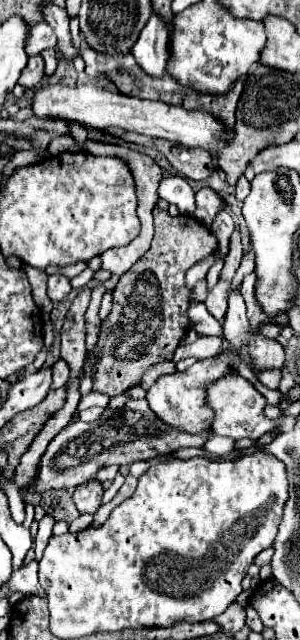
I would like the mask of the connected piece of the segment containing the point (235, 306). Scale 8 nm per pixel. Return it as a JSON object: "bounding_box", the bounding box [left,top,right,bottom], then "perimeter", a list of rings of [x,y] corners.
{"bounding_box":[224,288,284,368],"perimeter":[[[230,288],[228,290],[228,312],[226,312],[226,318],[224,318],[224,336],[228,338],[232,348],[238,350],[242,360],[248,362],[248,364],[252,362],[256,368],[280,368],[284,364],[282,344],[278,344],[276,340],[270,340],[270,338],[264,338],[260,334],[250,332],[250,324],[248,324],[248,318],[246,318],[246,304],[244,304],[244,298],[240,294],[240,288]]]}

